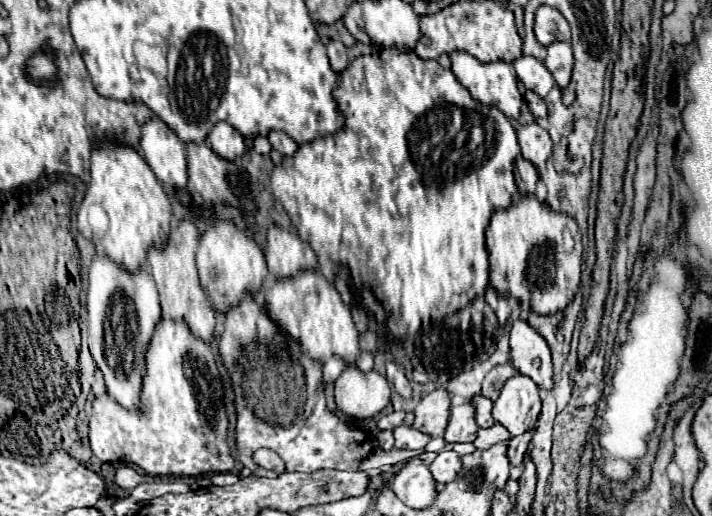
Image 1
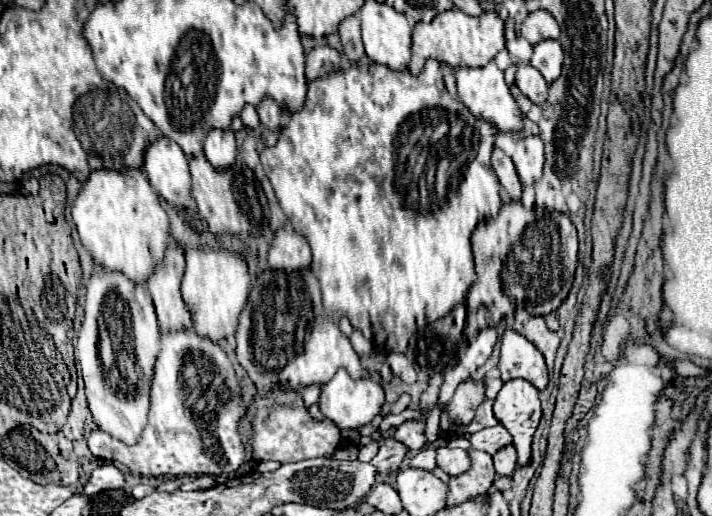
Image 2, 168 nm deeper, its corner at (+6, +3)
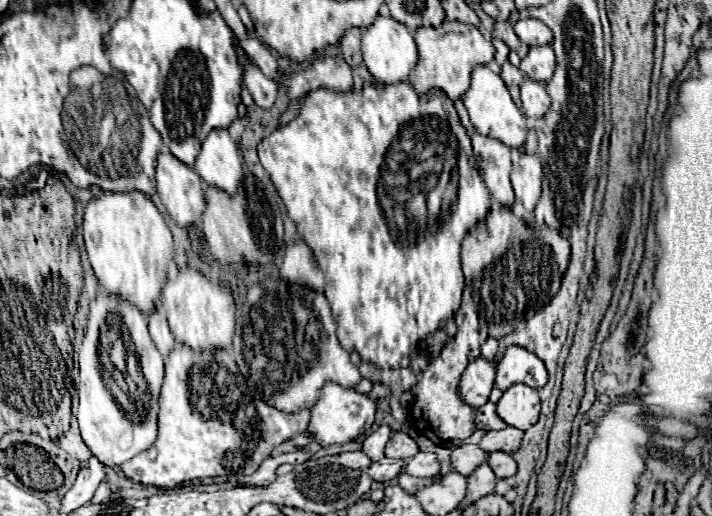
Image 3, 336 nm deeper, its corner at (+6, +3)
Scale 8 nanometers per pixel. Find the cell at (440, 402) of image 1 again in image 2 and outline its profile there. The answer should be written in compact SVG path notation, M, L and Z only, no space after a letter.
M412 420L412 422L404 422L402 426L396 428L394 438L398 442L402 442L408 450L420 450L426 444L426 436L424 436L424 426L426 420Z

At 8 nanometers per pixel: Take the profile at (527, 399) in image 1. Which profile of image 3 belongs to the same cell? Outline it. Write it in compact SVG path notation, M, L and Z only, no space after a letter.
M514 384L498 400L496 412L508 426L528 430L538 422L540 414L538 392L526 384Z

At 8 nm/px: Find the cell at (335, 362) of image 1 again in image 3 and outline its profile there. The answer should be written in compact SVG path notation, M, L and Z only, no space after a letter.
M186 344L172 348L166 360L164 384L160 390L160 412L158 412L158 438L152 448L140 452L126 464L122 472L134 482L152 484L158 488L174 488L182 482L206 476L230 476L230 474L252 474L262 460L268 458L270 448L292 440L308 428L310 408L302 408L294 414L282 412L264 400L258 400L246 388L246 380L240 374L234 358L226 350L194 352Z

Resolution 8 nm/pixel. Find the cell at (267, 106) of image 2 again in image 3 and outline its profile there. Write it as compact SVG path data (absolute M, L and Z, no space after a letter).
M248 64L244 68L244 84L260 108L272 108L278 98L278 84L274 80L266 78L256 66Z

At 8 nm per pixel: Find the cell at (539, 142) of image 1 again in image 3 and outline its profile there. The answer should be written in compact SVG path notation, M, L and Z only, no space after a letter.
M511 149L512 186L516 200L532 212L538 198L540 198L540 184L542 184L542 164L536 154L528 154L521 149Z

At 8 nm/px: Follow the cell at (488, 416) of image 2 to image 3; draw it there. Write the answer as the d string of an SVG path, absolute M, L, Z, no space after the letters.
M486 402L484 406L480 406L476 410L476 426L480 430L486 430L486 432L488 430L502 430L502 428L506 428L506 424L496 414L496 404L492 404L492 402Z

